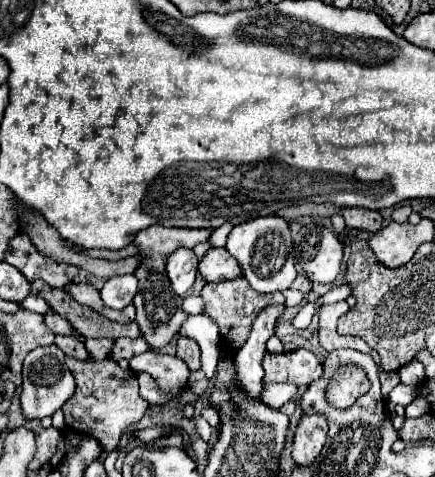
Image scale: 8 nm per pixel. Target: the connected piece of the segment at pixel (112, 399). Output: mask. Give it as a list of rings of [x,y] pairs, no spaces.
[[[67,358],[65,364],[75,378],[75,394],[61,408],[67,428],[71,432],[101,440],[105,452],[115,450],[121,434],[129,430],[131,424],[141,420],[149,408],[149,404],[145,404],[145,400],[141,400],[137,392],[137,376],[131,370],[121,370],[121,366],[113,358],[105,358],[99,362],[79,362],[75,358]]]

